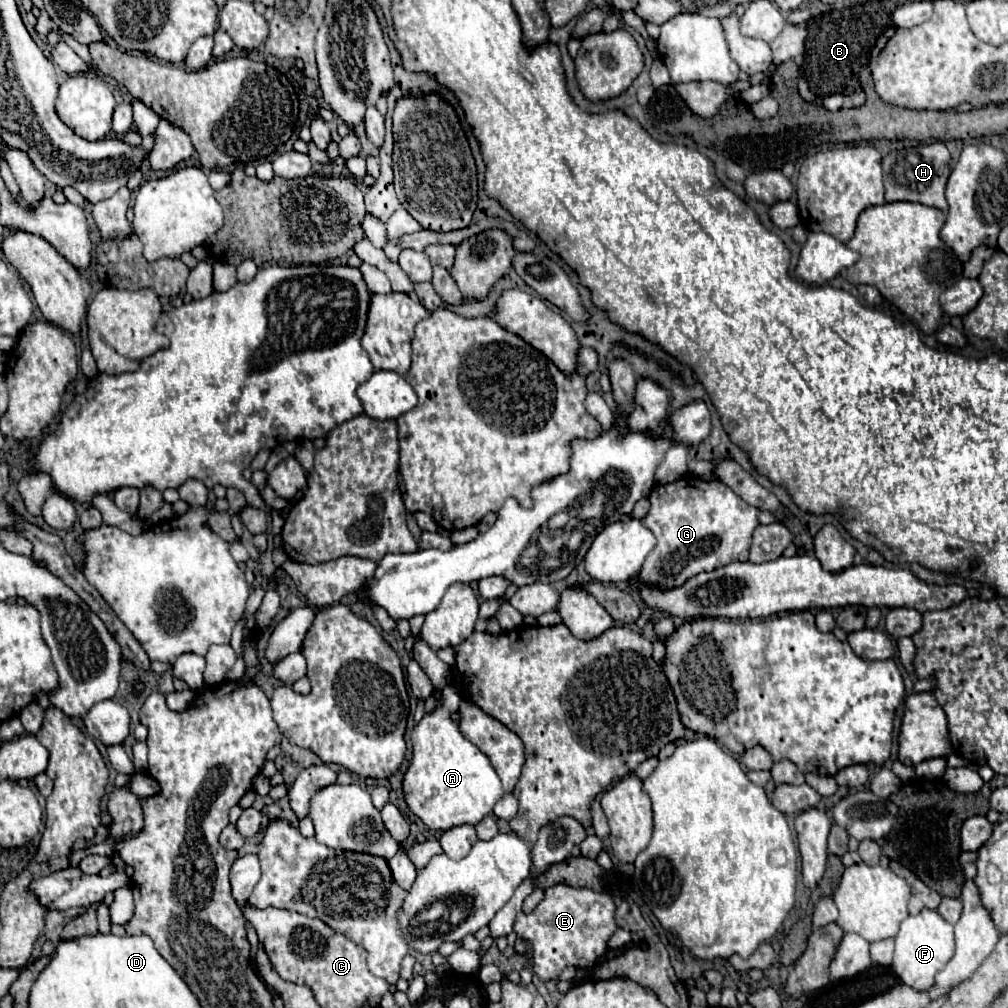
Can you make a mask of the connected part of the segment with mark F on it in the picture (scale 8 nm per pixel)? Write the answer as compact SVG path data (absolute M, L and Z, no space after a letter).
M923 908L917 916L907 916L901 922L901 930L895 936L895 956L891 966L903 984L919 992L925 992L927 988L931 988L935 974L943 970L945 964L951 960L953 952L955 952L953 924L943 920L937 910Z

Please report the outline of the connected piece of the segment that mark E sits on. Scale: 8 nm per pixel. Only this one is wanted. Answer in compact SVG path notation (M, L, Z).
M555 884L543 890L543 900L531 914L519 912L513 932L517 938L529 942L531 950L523 954L527 966L543 980L557 980L563 968L589 968L605 952L607 942L617 930L615 904L605 892L593 892L589 888L573 888L567 884Z

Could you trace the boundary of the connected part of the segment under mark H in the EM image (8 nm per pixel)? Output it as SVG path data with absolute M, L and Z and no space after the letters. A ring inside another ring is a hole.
M943 142L923 144L909 150L889 152L883 158L883 186L885 186L885 202L919 202L925 206L933 206L941 212L947 212L945 200L945 184L949 176L949 150Z

